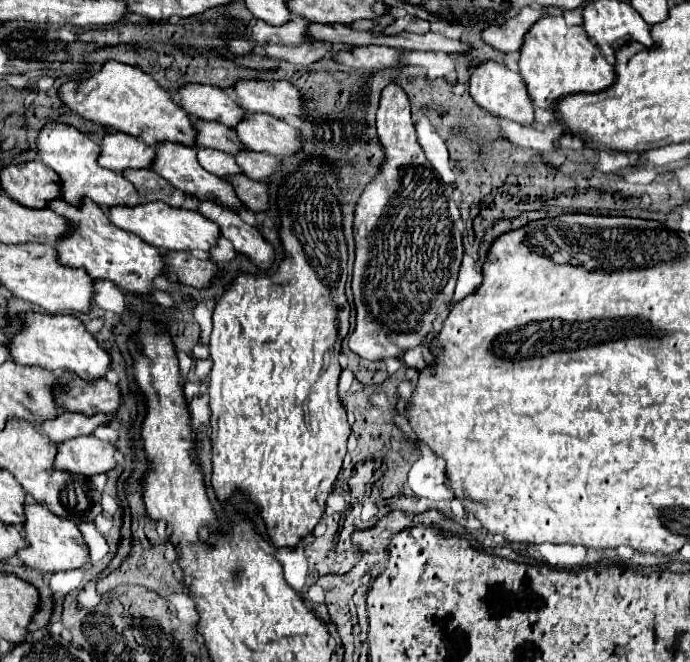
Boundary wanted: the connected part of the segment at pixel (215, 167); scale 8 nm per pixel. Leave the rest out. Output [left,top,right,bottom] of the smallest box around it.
[198,148,242,176]

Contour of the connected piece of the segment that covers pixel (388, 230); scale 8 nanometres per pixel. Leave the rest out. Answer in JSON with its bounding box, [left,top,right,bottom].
[348,82,462,358]

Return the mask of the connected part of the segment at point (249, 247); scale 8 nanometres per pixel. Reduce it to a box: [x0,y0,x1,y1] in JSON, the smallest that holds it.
[186,196,274,270]

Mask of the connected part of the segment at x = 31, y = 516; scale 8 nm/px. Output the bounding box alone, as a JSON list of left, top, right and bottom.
[16,500,88,574]

